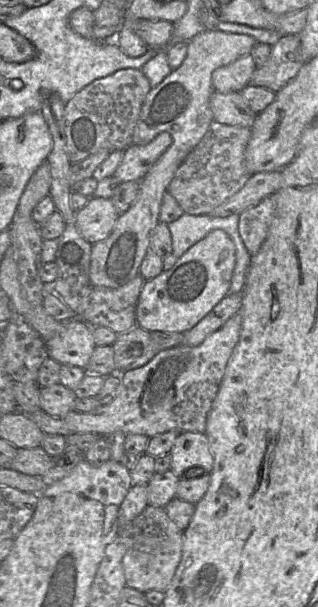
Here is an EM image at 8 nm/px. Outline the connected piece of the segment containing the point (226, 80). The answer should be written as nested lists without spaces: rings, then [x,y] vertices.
[[[246,54],[236,61],[216,69],[211,77],[214,92],[240,92],[250,84],[252,74],[256,68],[252,56]]]

